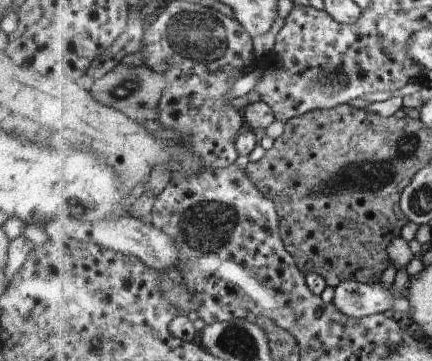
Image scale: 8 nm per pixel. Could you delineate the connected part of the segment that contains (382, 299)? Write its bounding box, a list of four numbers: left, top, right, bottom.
[334,281,393,318]

